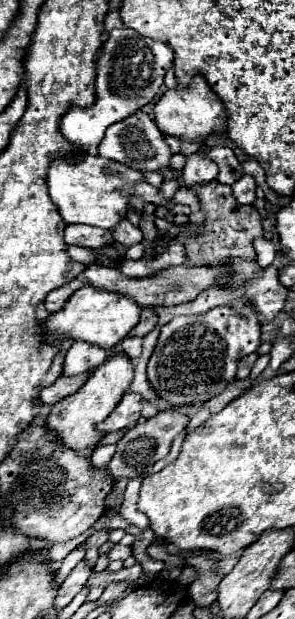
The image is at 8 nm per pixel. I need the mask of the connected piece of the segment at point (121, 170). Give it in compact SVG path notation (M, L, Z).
M86 153L72 159L68 157L56 159L48 169L48 191L66 223L84 223L84 225L102 227L108 231L114 231L116 225L128 217L128 199L132 195L156 207L166 207L174 215L178 213L190 215L188 205L176 205L172 203L172 199L162 197L160 189L146 183L140 171L116 161L108 161L104 157L92 157Z

